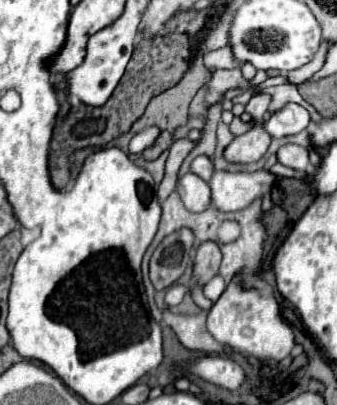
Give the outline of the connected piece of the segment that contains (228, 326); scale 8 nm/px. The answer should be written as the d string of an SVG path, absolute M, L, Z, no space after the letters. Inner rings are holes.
M236 274L222 296L212 304L206 328L210 328L210 334L220 342L228 344L240 354L248 354L254 358L274 358L274 360L284 360L290 356L292 348L296 346L294 332L292 328L284 322L280 316L280 304L276 296L262 296L260 290L256 288L246 288L242 284L242 274Z

